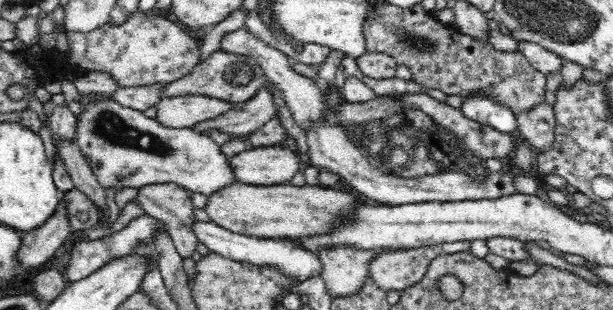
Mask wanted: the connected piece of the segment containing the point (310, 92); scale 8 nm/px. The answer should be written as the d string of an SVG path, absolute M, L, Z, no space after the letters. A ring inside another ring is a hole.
M244 28L228 32L220 40L222 50L229 53L250 56L258 61L267 80L274 83L274 87L280 90L282 98L296 124L304 129L308 137L308 153L311 164L338 174L342 180L346 180L350 186L362 192L364 196L381 202L382 205L416 204L416 203L453 203L467 200L498 199L502 196L515 194L514 183L508 172L490 172L484 182L478 182L473 176L465 172L449 171L436 175L424 175L402 177L384 173L380 167L369 162L363 152L355 146L345 130L341 126L335 126L327 122L326 107L323 96L316 81L311 80L292 69L292 61L282 51L270 47L262 39L248 32Z

